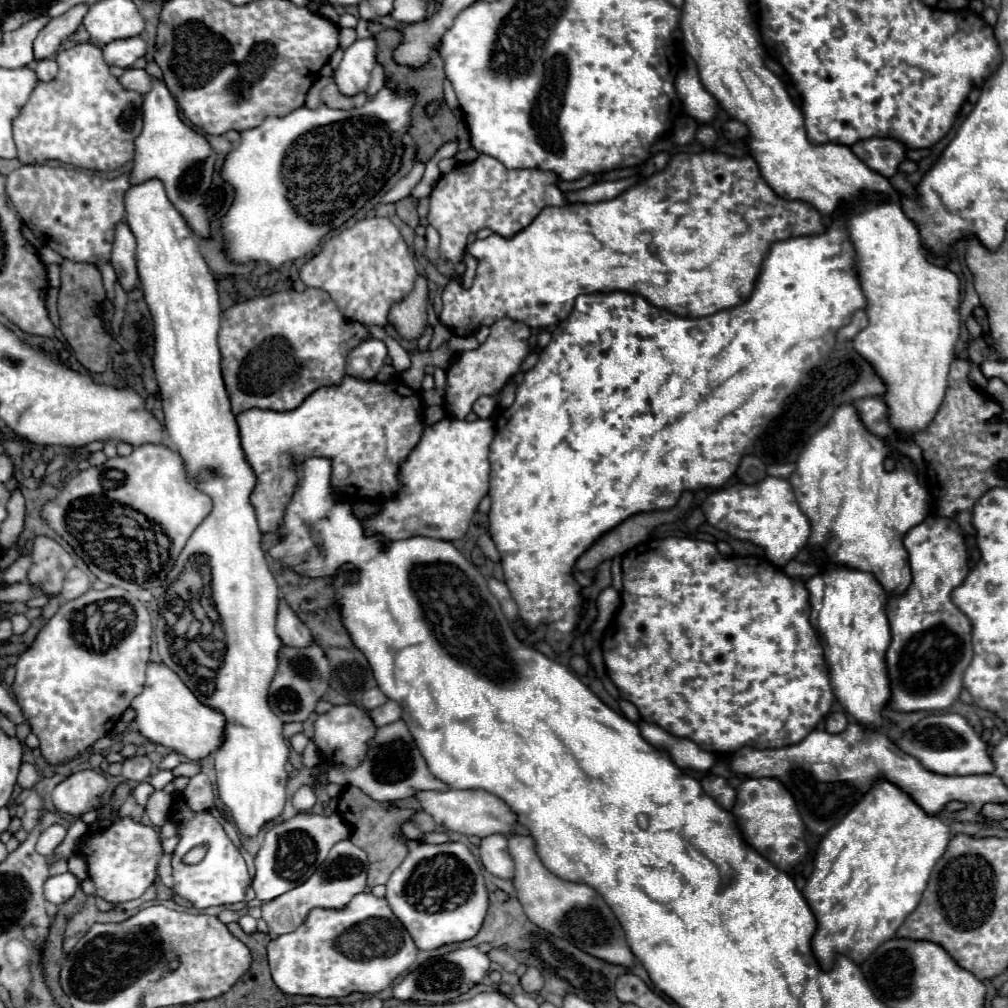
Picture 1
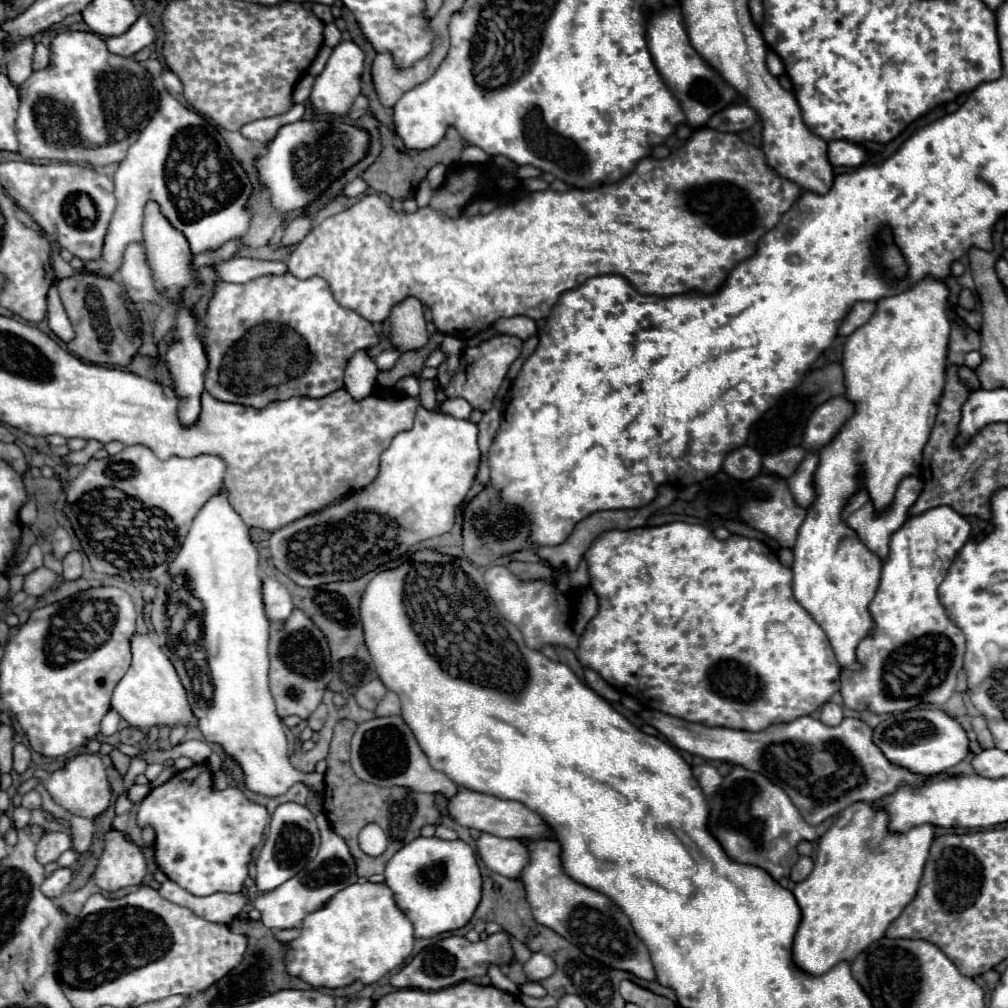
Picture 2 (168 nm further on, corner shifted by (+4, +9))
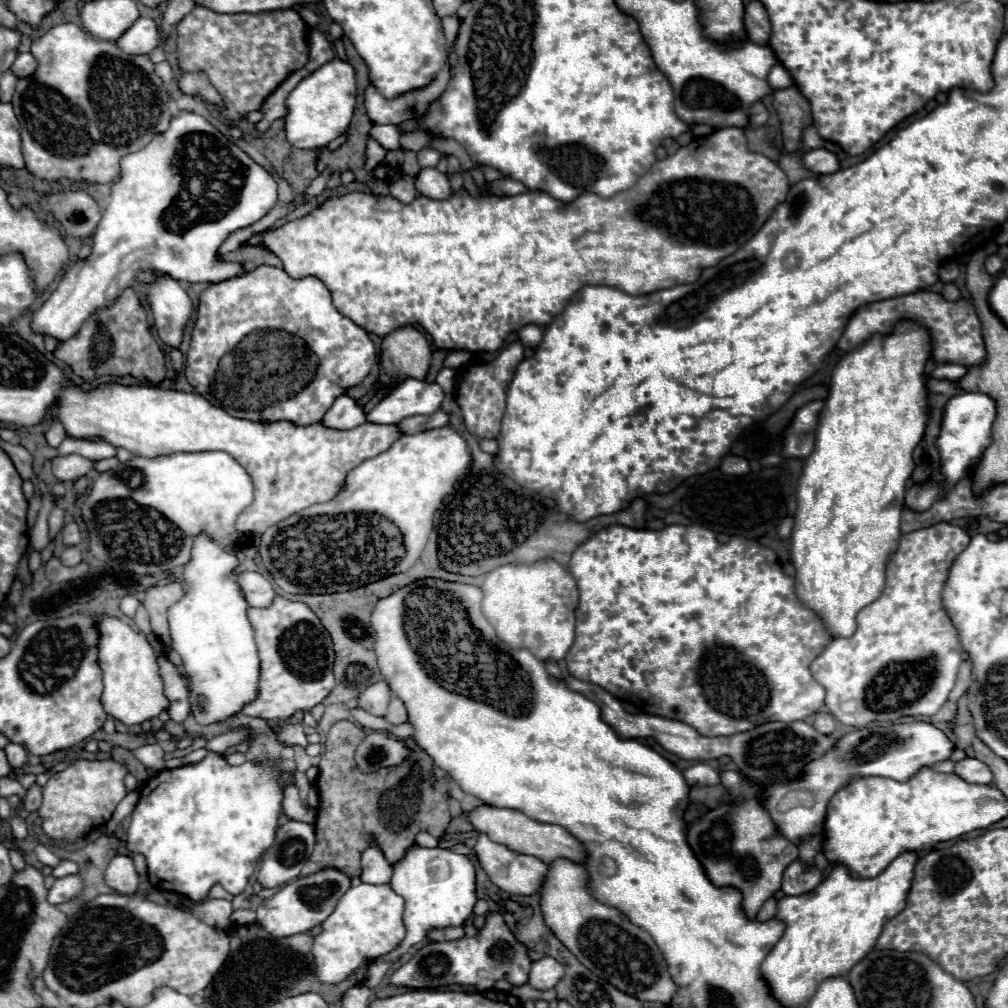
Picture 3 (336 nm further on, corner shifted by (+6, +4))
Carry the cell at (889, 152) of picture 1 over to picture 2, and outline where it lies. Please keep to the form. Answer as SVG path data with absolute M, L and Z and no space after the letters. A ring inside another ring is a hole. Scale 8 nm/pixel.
M847 139L829 143L829 161L835 167L859 167L867 161L869 153L861 145L855 145Z

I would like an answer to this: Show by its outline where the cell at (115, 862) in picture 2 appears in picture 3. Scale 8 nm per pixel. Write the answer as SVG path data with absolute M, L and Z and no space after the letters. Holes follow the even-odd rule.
M113 856L105 870L105 884L121 894L133 894L139 886L139 874L129 856Z

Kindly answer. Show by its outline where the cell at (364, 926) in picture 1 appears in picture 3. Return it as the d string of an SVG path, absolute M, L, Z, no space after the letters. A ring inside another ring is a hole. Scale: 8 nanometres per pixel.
M361 882L341 896L335 912L321 926L323 932L313 942L315 974L321 982L337 984L343 982L361 964L391 952L405 938L403 898L397 896L391 886Z

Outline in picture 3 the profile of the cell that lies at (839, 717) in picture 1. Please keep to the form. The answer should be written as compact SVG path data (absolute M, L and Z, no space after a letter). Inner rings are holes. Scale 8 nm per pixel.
M819 712L819 714L815 716L813 726L815 726L821 734L831 734L831 732L835 730L835 718L833 718L831 714L827 714L827 712Z

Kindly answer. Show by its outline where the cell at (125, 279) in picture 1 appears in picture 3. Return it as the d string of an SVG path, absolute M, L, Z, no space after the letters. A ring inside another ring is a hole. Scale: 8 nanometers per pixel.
M157 278L151 284L139 286L147 296L155 318L155 330L163 344L179 348L183 342L183 330L191 318L193 304L185 286L171 278Z

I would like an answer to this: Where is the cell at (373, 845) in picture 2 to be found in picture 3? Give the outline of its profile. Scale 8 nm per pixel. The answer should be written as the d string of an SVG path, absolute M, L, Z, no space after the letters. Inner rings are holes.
M369 846L361 856L361 882L367 884L389 884L393 876L393 866L381 856L381 850L377 846Z

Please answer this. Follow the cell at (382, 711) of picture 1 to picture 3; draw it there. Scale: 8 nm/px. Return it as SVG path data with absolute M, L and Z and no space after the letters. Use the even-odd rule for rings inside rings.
M393 696L393 700L391 700L391 704L389 704L389 712L387 712L387 716L385 716L391 724L403 724L403 722L407 722L407 710L405 710L405 704L397 698L397 696Z

